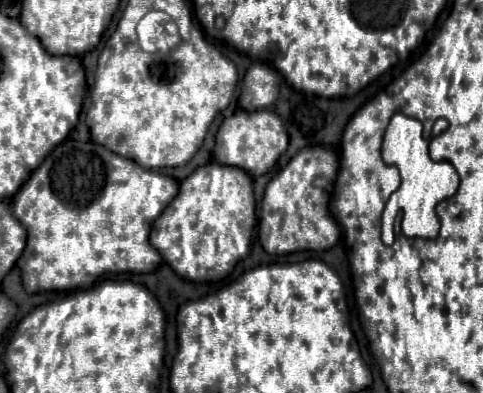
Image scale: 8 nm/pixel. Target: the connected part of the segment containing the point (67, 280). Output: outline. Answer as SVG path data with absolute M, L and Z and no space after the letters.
M66 139L58 145L44 163L32 173L32 177L22 185L12 202L12 214L28 233L28 243L17 262L20 267L24 289L28 293L38 291L74 291L88 289L108 273L150 273L154 271L162 257L148 243L148 233L152 221L162 213L162 209L176 197L178 183L162 173L142 169L136 161L120 157L110 149L96 145L92 141L80 143Z

